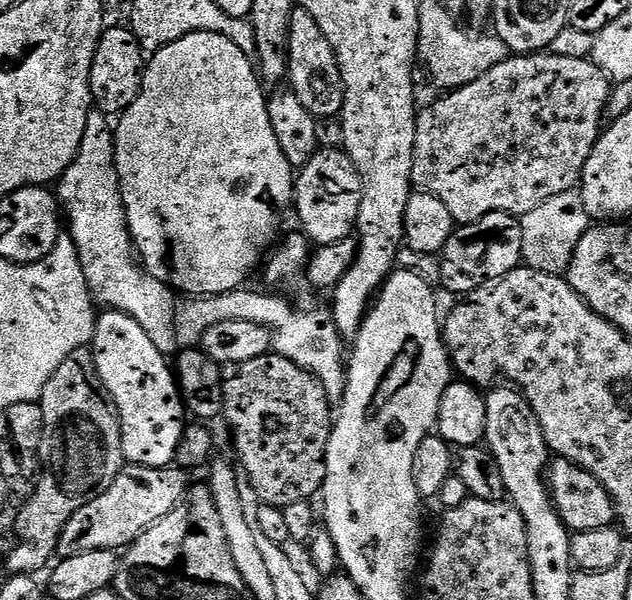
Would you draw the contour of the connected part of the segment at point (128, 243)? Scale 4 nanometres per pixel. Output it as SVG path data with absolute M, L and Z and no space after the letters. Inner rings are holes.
M93 112L86 120L86 132L82 132L82 144L78 148L78 156L66 168L66 172L55 187L54 193L62 207L66 219L67 233L74 240L74 248L78 248L78 260L82 260L82 272L86 275L86 284L92 293L93 303L104 310L117 310L142 324L142 332L154 340L154 348L166 356L176 356L181 352L199 347L206 328L214 328L222 320L238 319L247 323L262 324L269 327L272 333L273 351L280 354L319 379L326 390L328 401L338 404L344 399L347 382L346 342L338 332L331 309L314 308L304 310L292 308L291 304L270 294L252 292L249 288L232 290L229 293L211 296L178 296L166 282L160 282L152 274L138 264L137 255L132 245L132 234L128 231L128 217L124 211L124 201L120 191L120 181L116 171L116 135L109 115Z

